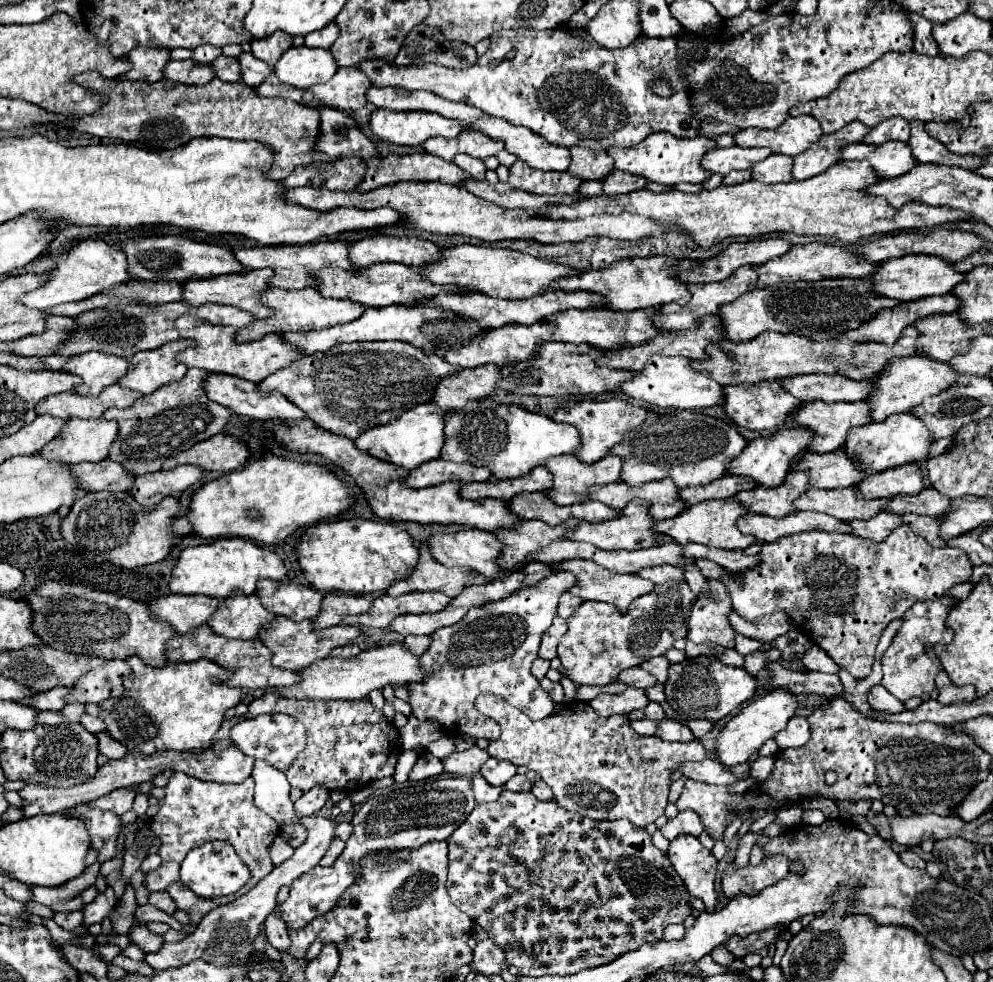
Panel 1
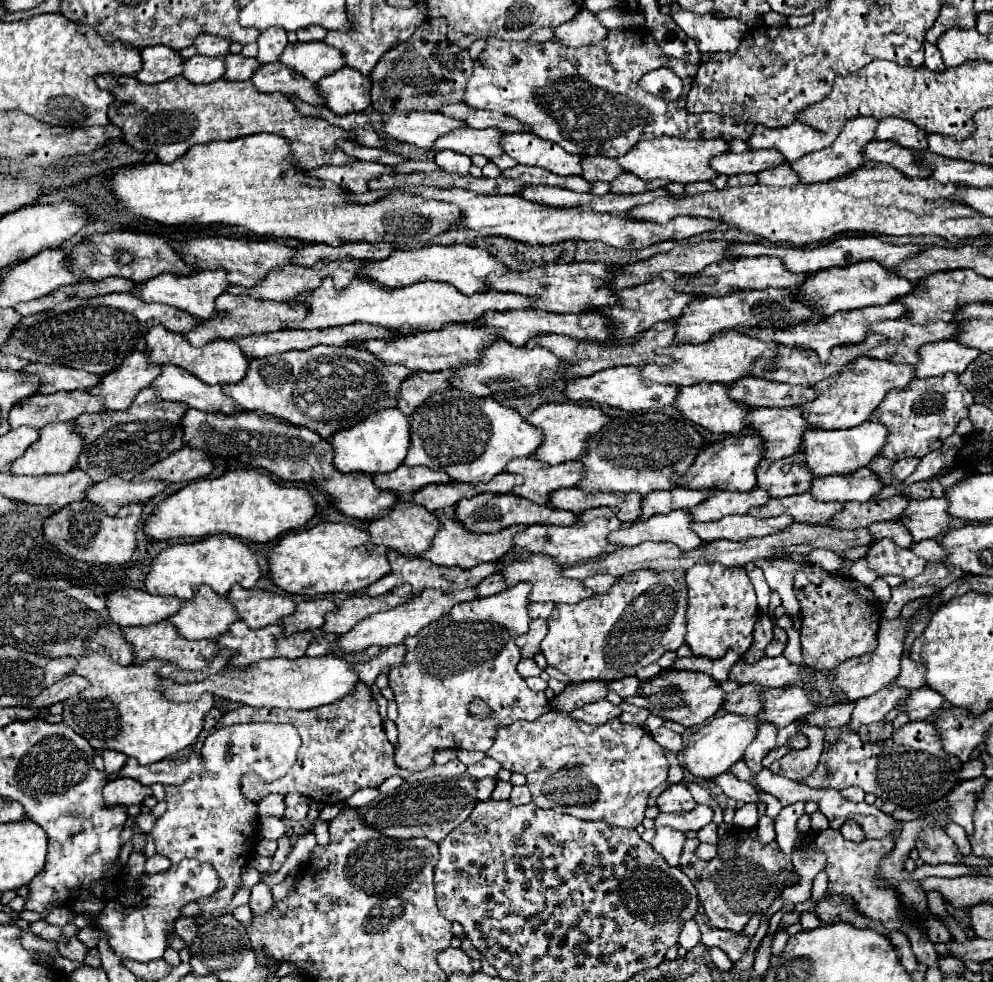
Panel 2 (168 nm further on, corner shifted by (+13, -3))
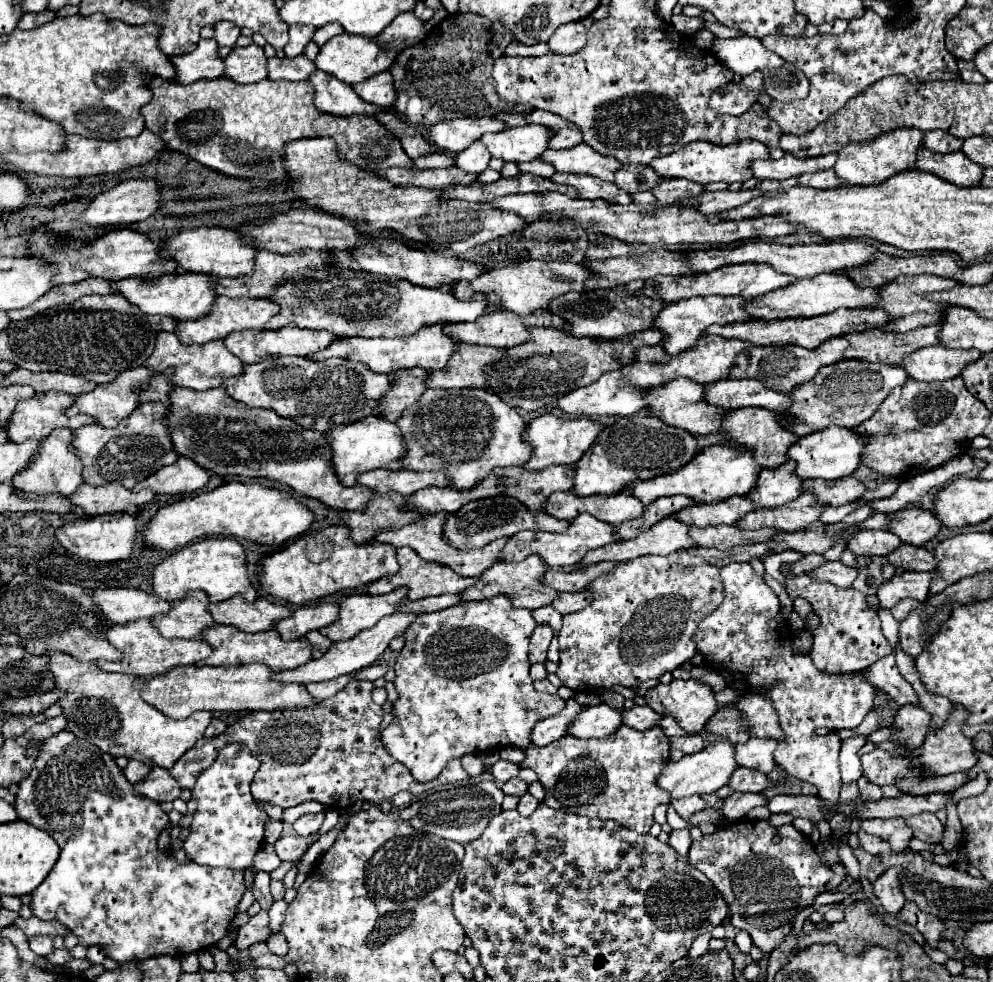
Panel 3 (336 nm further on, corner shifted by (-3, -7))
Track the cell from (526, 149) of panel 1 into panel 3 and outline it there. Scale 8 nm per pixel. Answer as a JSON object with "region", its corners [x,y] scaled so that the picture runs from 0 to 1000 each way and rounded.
{"region":[[[582,147],[570,153],[548,153],[544,159],[546,165],[552,165],[560,171],[560,175],[572,175],[572,177],[594,177],[604,183],[616,185],[616,179],[620,171],[624,171],[622,163],[616,163],[612,159],[604,159],[602,155],[596,155],[590,147]]]}

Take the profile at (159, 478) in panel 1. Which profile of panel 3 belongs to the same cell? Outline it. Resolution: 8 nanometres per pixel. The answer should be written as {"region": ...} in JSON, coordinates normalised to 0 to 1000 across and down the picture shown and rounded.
{"region":[[[83,493],[73,505],[73,513],[81,515],[87,525],[105,525],[105,523],[119,523],[119,521],[129,521],[137,523],[141,521],[147,513],[151,513],[159,503],[153,499],[141,499],[133,501],[125,497],[123,493],[105,493],[105,495],[91,495]]]}

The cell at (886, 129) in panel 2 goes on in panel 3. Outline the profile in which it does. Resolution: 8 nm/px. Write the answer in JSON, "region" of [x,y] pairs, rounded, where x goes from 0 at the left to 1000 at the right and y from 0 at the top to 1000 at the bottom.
{"region":[[[937,132],[937,134],[931,134],[928,147],[931,147],[935,153],[939,153],[939,155],[955,157],[955,155],[967,153],[969,143],[963,141],[963,138],[957,138],[957,136],[951,134],[951,132]]]}

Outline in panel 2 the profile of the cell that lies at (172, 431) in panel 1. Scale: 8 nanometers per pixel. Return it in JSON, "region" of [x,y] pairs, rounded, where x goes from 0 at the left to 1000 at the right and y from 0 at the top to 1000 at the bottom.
{"region":[[[145,395],[135,405],[129,418],[81,422],[75,428],[75,436],[85,446],[85,454],[79,464],[77,477],[87,481],[95,491],[103,491],[115,483],[125,489],[133,489],[137,483],[149,479],[159,468],[183,456],[181,426],[187,418],[187,411],[159,407],[155,395]]]}

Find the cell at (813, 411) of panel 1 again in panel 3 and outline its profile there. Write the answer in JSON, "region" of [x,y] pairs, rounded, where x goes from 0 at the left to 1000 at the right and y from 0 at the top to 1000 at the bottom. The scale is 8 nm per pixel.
{"region":[[[743,415],[733,418],[727,428],[727,438],[735,444],[737,452],[747,452],[759,458],[761,470],[769,477],[781,477],[794,468],[794,458],[802,452],[804,444],[798,440],[798,434],[806,432],[804,426],[794,424],[792,420],[779,420],[773,415]]]}

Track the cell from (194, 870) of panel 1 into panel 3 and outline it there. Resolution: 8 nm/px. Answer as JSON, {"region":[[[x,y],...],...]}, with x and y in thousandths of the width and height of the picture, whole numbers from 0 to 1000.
{"region":[[[62,743],[50,752],[32,754],[28,760],[38,768],[34,782],[18,798],[16,829],[20,835],[48,847],[62,868],[50,892],[32,908],[34,933],[62,939],[79,953],[81,961],[105,963],[107,974],[119,982],[143,980],[163,971],[183,976],[216,963],[228,951],[230,939],[240,927],[240,919],[248,906],[246,890],[230,884],[199,882],[191,876],[179,880],[169,868],[161,868],[157,857],[161,845],[169,839],[169,829],[155,815],[137,811],[115,772],[101,766],[89,754]]]}

